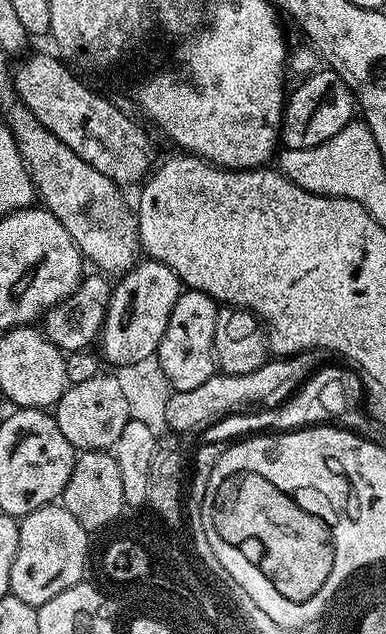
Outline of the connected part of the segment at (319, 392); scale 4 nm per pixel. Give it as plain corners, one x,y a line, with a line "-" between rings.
321,367
279,407
272,407
265,415
264,421
276,431
291,431
294,429
307,429
313,425
327,425
339,422
339,417
344,417
347,413
352,413
351,424
360,425
364,421
364,413
356,409
364,401
364,389
360,386
360,381
348,369
327,369

